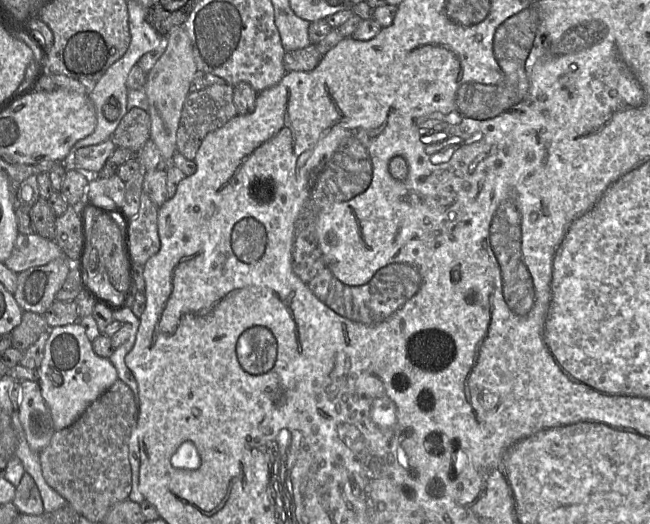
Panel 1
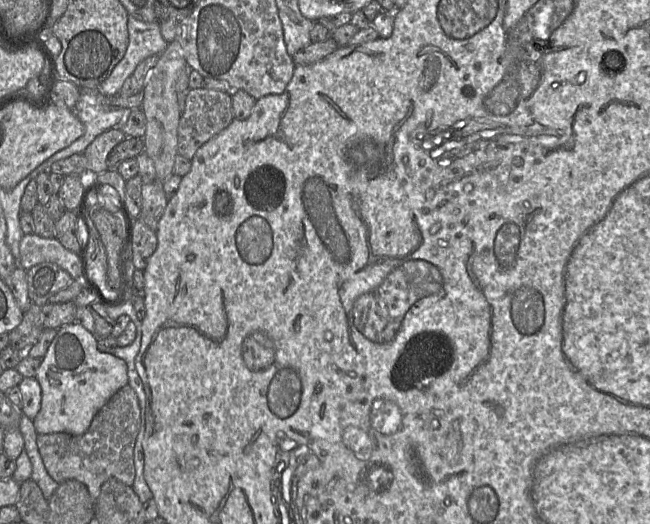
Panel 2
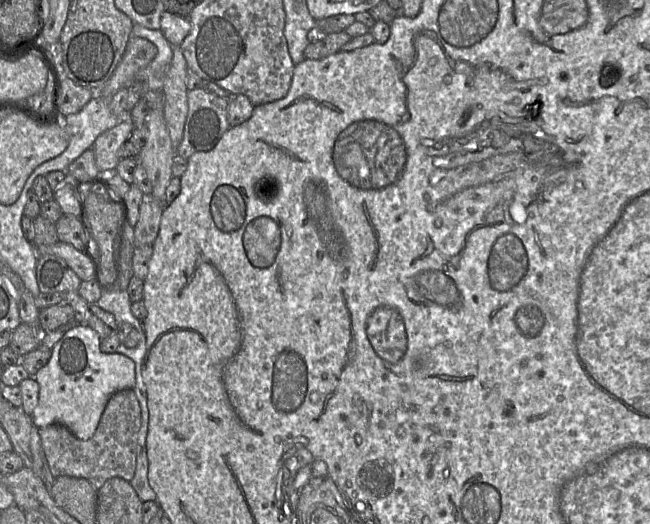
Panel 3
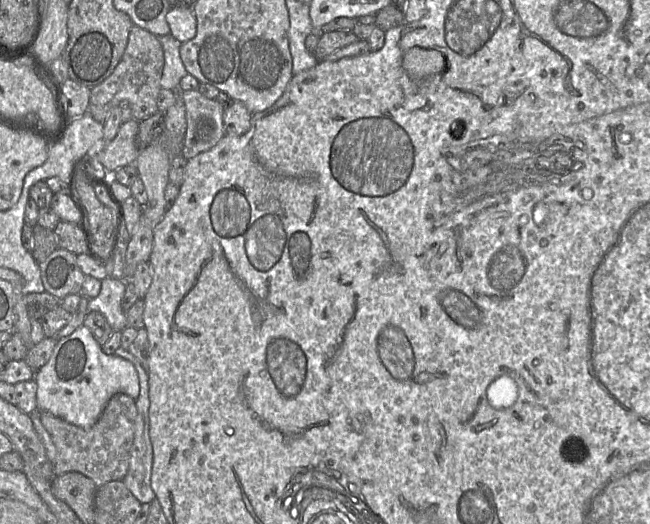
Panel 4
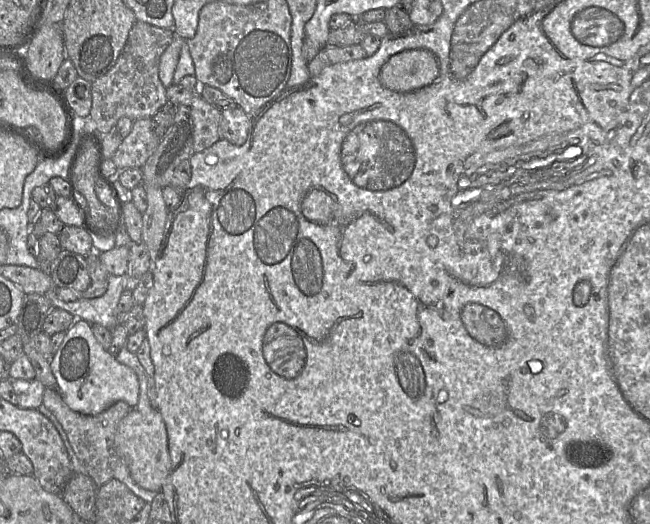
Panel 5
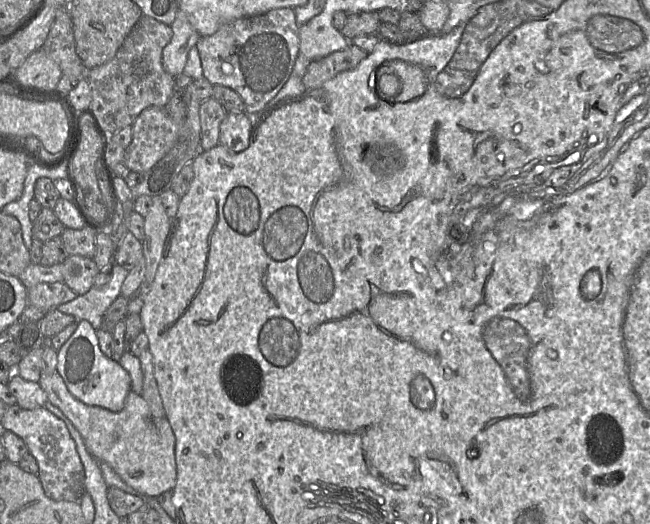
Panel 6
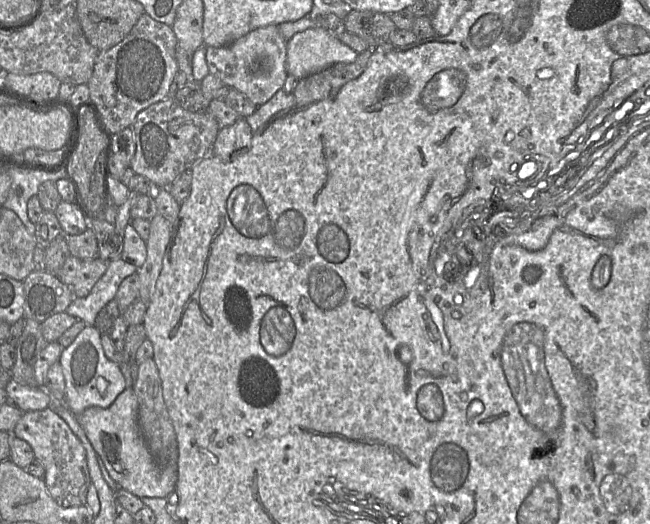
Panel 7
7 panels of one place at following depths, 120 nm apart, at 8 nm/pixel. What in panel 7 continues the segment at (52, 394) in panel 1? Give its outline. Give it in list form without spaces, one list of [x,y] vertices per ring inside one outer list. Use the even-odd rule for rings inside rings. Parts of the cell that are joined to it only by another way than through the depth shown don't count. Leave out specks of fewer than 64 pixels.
[[[87,325],[59,358],[65,379],[65,404],[74,415],[89,407],[108,408],[126,388],[120,366],[106,357],[100,339],[100,332]]]

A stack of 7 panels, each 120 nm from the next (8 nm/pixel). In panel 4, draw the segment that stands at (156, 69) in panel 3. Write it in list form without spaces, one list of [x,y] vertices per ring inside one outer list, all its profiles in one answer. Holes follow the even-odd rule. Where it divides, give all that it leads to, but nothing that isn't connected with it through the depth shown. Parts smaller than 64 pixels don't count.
[[[171,34],[157,37],[164,52],[161,88],[178,90],[181,79],[188,73],[180,56],[181,43]]]

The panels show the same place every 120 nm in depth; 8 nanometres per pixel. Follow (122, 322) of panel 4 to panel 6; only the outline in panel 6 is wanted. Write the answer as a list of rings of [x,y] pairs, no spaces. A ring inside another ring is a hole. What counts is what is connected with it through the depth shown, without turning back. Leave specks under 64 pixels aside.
[[[115,265],[112,269],[111,279],[106,285],[92,286],[87,293],[60,304],[57,307],[58,311],[72,315],[75,322],[86,320],[95,330],[99,330],[104,312],[121,295],[121,286],[128,272],[123,267]]]

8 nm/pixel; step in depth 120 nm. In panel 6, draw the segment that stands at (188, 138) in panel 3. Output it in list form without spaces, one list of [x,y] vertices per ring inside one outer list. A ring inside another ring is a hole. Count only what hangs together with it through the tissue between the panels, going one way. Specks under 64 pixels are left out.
[[[214,98],[200,104],[201,150],[208,151],[219,144],[220,124],[227,115],[224,107]]]

